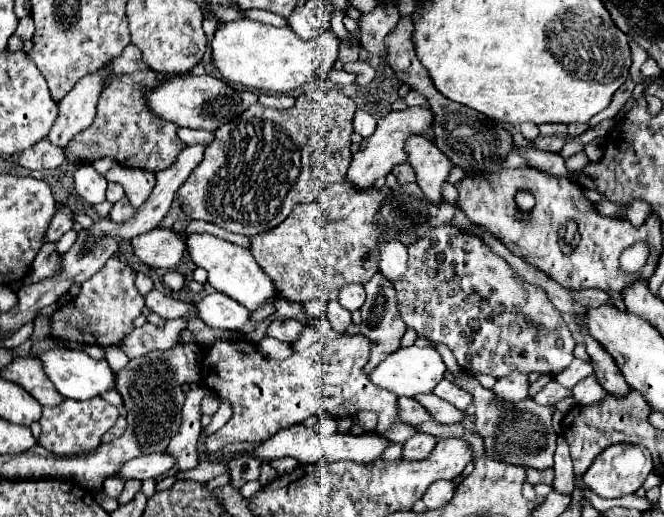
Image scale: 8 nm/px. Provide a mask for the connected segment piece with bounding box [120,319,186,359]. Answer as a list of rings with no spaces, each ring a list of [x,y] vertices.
[[[172,319],[166,321],[164,327],[156,327],[152,323],[146,323],[140,329],[134,329],[130,333],[130,337],[120,345],[120,349],[130,357],[144,357],[150,351],[156,349],[170,349],[178,343],[180,331],[186,329],[186,321],[184,319]]]

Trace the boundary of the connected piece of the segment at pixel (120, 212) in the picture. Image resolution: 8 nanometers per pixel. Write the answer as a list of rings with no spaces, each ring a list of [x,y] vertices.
[[[120,199],[118,203],[114,203],[114,207],[110,211],[110,219],[116,223],[126,223],[128,219],[132,219],[134,213],[136,213],[136,207],[132,203],[128,203],[128,199]]]

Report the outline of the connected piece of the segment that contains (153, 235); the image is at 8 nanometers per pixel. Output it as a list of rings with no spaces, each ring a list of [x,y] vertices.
[[[156,227],[132,239],[134,253],[150,267],[176,269],[188,251],[186,239],[170,227]]]

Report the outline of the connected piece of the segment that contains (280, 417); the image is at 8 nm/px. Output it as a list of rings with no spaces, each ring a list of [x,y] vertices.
[[[310,325],[292,343],[292,357],[284,361],[266,359],[250,341],[218,341],[204,353],[202,381],[226,399],[234,413],[222,429],[206,439],[208,453],[216,453],[224,445],[238,441],[266,441],[318,411],[328,411],[332,417],[354,417],[358,411],[374,411],[378,415],[376,433],[386,433],[400,421],[396,411],[398,397],[376,387],[364,371],[370,361],[370,347],[364,335],[328,341]]]

